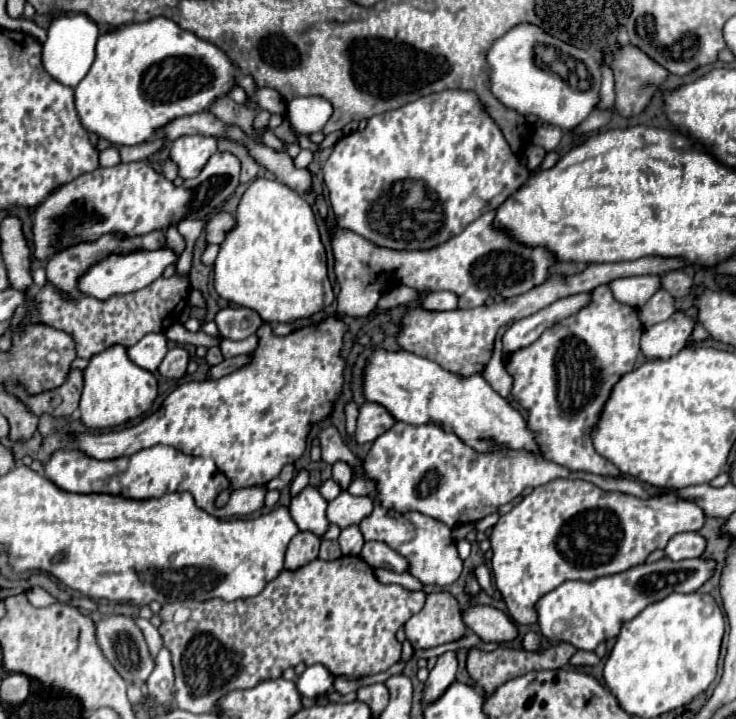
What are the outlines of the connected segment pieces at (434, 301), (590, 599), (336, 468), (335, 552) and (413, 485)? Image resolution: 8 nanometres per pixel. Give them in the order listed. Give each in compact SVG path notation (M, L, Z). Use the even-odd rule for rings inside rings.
M437 291L431 293L425 301L423 301L425 309L433 309L433 311L449 311L457 307L457 295L453 295L451 291Z
M665 557L657 563L643 563L617 575L605 575L593 583L565 581L537 601L539 633L551 643L571 643L581 651L595 651L599 643L615 639L621 623L637 617L649 603L661 601L671 593L697 591L713 575L713 567L715 563L703 557L677 563Z
M337 461L337 463L333 463L333 479L341 485L343 491L349 487L351 477L353 477L353 471L351 471L351 467L349 467L345 461Z
M321 541L321 551L319 551L319 559L323 561L333 561L333 559L339 559L341 557L341 549L339 549L339 543L337 541Z
M397 421L389 431L373 441L363 461L363 475L375 483L375 499L381 507L399 513L419 511L451 529L465 523L477 523L485 515L497 513L501 505L509 503L525 487L539 487L557 477L585 479L605 491L621 491L637 495L639 499L653 497L633 477L605 479L591 473L571 473L557 463L541 459L537 453L513 451L507 447L487 453L473 451L455 433L447 433L435 423L407 425Z

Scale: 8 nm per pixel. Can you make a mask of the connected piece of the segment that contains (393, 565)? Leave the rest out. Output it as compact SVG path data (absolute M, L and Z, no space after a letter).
M379 541L365 543L361 557L373 569L387 569L387 571L395 571L395 573L405 573L409 569L409 561L405 557L397 555L397 551L393 551L391 547L387 547L385 543L379 543Z

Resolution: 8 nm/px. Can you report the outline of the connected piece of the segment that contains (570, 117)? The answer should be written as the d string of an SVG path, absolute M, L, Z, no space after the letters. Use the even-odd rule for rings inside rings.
M519 23L517 27L509 29L503 37L495 39L487 51L487 65L489 65L489 81L491 93L509 109L515 109L521 115L537 115L545 123L557 125L563 131L577 127L581 121L597 105L599 85L601 85L601 67L599 63L585 53L583 49L575 49L569 43L563 43L549 33L541 31L541 27L533 23ZM561 57L573 57L575 61L583 61L589 71L589 89L581 91L569 83L567 71L561 65Z

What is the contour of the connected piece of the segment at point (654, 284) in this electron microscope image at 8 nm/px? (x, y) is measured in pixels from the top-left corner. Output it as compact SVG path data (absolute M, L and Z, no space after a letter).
M633 275L633 277L613 279L613 283L607 283L607 285L613 291L613 297L617 301L639 309L659 289L659 277L655 277L655 275Z

